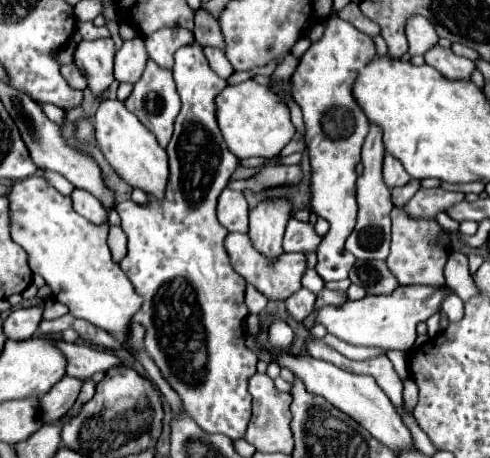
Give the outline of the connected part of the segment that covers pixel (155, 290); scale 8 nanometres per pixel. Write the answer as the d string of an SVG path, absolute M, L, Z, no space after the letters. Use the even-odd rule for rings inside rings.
M198 41L184 45L174 57L174 81L182 101L182 109L176 117L172 141L166 147L170 159L170 179L164 199L150 197L146 207L134 201L118 203L116 211L122 219L122 229L128 237L128 253L120 261L122 271L134 285L136 293L144 299L140 311L132 317L146 327L144 347L152 361L160 367L164 379L180 395L186 413L208 433L224 433L232 441L242 439L250 421L248 377L256 373L256 353L246 347L246 333L242 321L248 315L244 303L246 281L232 269L230 257L224 249L228 231L216 221L216 199L228 185L232 173L238 167L238 157L228 149L216 121L216 97L228 85L208 65Z

